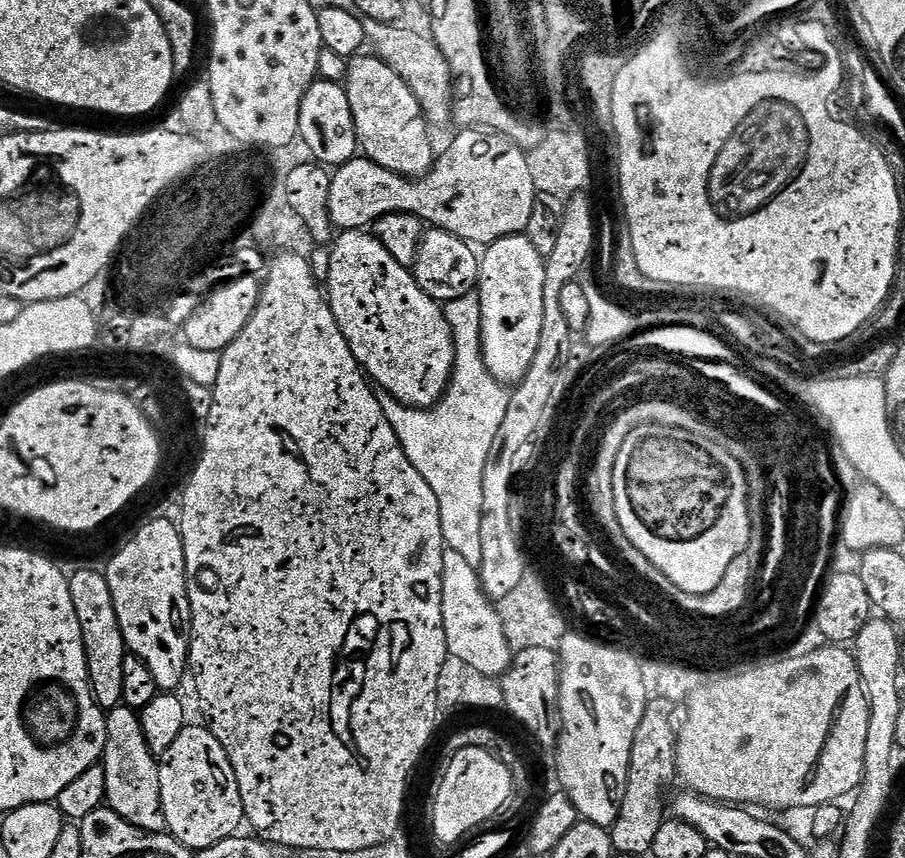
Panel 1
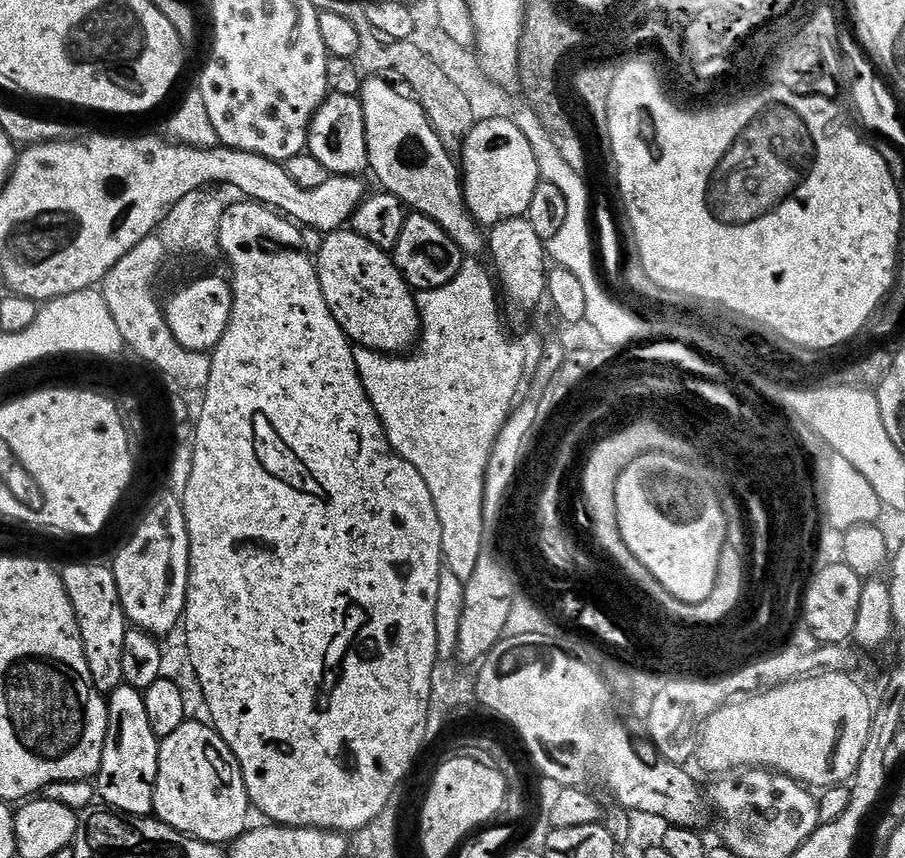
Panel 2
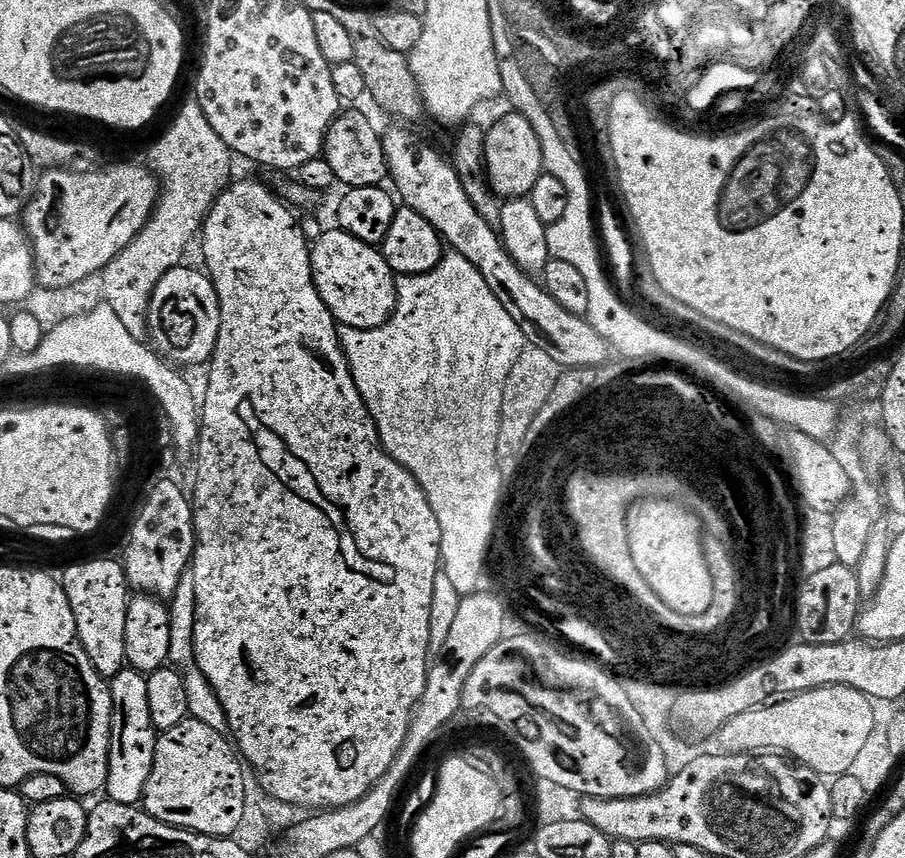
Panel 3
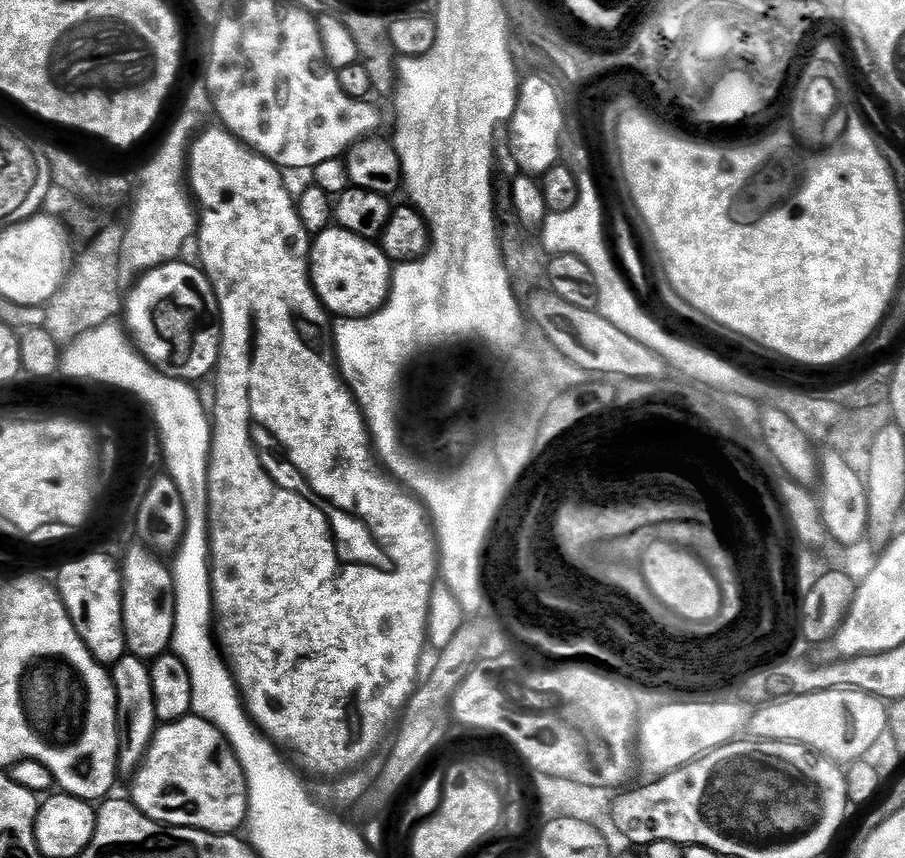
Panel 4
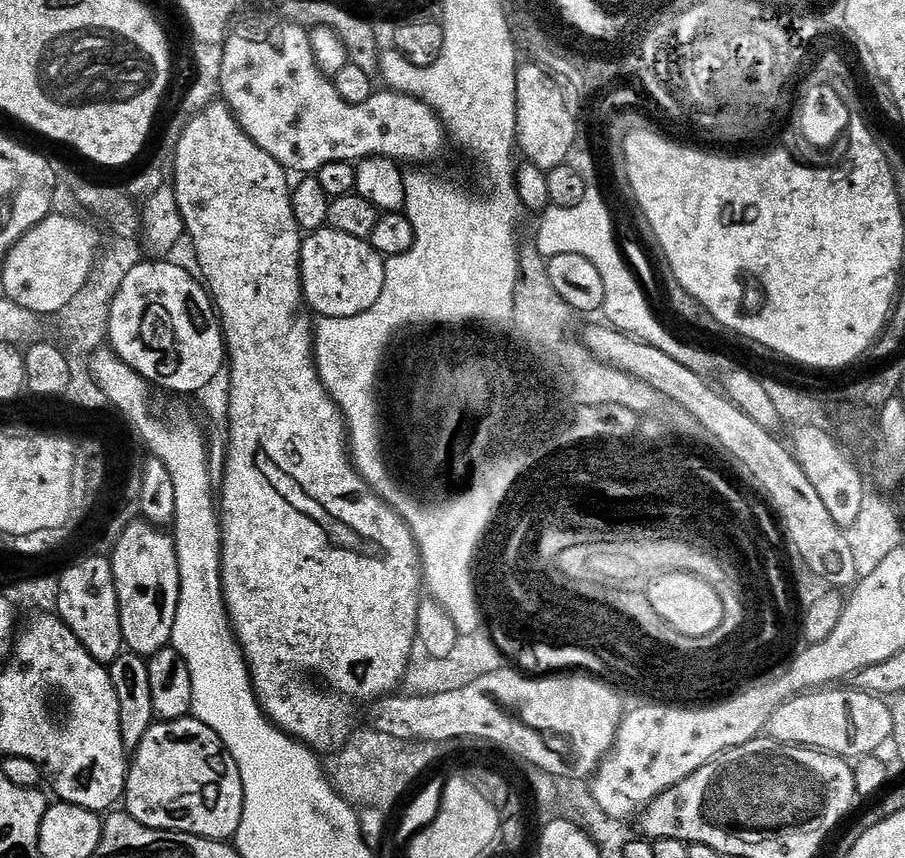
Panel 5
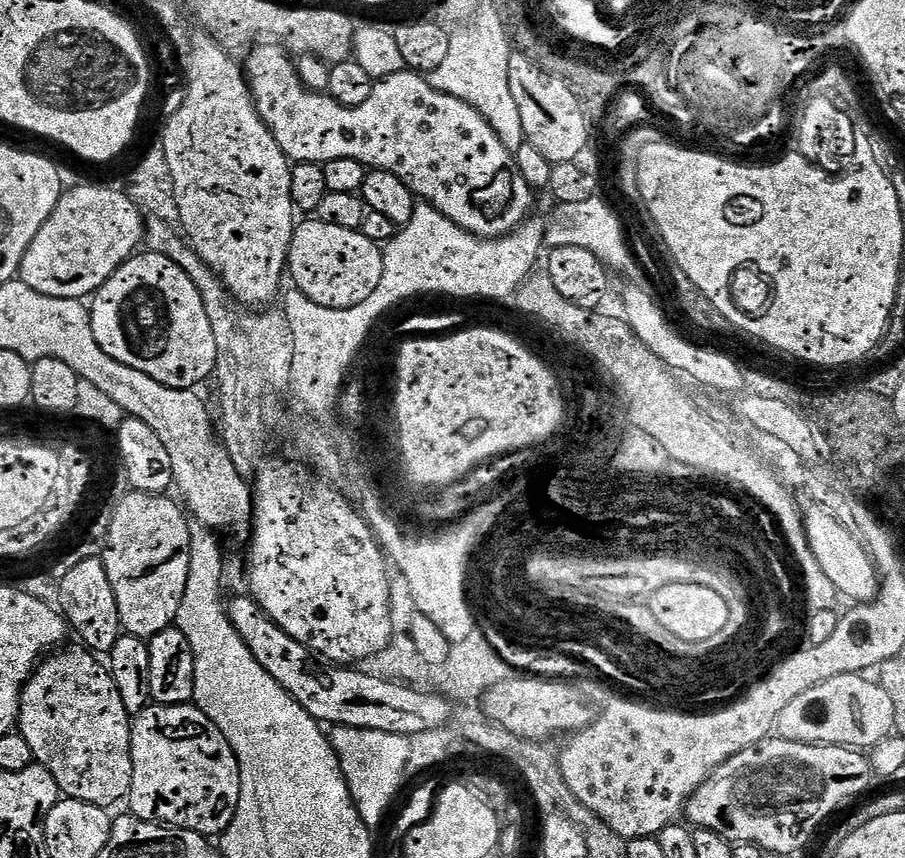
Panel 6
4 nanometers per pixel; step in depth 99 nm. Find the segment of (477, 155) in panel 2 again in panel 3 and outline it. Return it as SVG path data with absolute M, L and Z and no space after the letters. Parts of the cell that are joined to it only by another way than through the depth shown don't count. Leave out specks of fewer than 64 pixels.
M516 111L507 115L492 128L487 129L484 141L486 180L493 193L500 198L524 198L534 190L534 182L544 172L542 146L534 126Z

